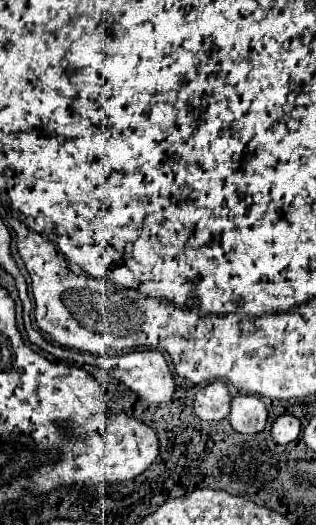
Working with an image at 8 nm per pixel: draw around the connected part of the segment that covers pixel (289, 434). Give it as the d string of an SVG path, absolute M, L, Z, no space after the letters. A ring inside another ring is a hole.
M280 415L270 429L270 435L276 443L290 443L300 435L300 421L292 415Z

